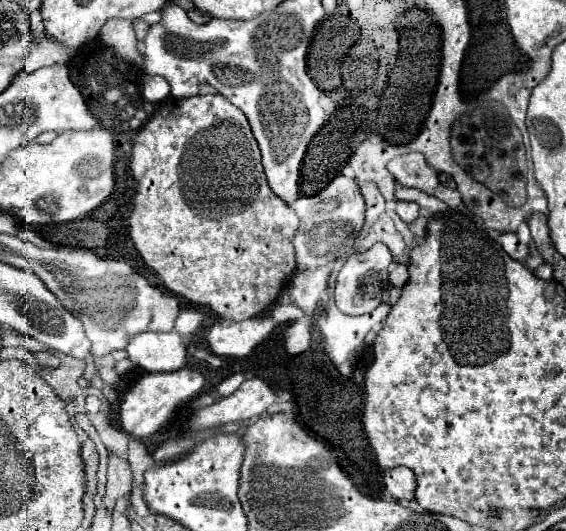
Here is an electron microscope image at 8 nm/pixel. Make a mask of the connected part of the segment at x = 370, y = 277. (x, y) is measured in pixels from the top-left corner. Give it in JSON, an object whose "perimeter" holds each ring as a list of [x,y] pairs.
{"perimeter":[[[377,242],[369,250],[361,254],[353,254],[345,266],[339,272],[337,278],[337,288],[335,288],[335,304],[343,314],[367,314],[373,312],[381,302],[383,302],[383,292],[389,288],[389,274],[387,268],[393,264],[393,254],[391,250],[383,244]]]}

